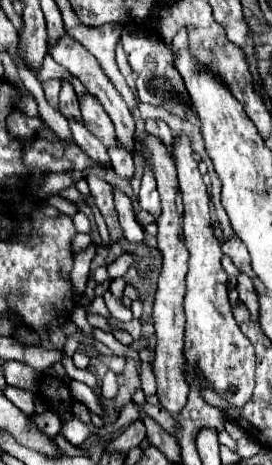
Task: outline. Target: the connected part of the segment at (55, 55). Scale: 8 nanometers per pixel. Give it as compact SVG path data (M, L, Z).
M68 33L58 41L58 45L50 47L50 55L52 55L52 59L54 59L56 63L60 63L60 65L66 67L74 77L78 77L78 79L86 85L86 89L102 103L104 111L110 115L110 119L112 119L112 123L114 123L114 127L116 127L116 135L118 135L120 143L134 155L136 151L134 151L134 119L132 119L132 113L128 111L124 99L118 95L116 87L110 83L110 79L108 79L106 73L102 71L100 63L94 59L94 55L90 55L90 53L88 53L78 41L74 41Z

